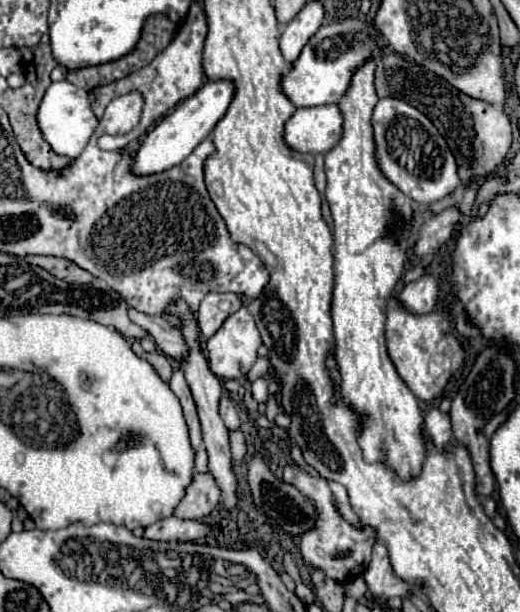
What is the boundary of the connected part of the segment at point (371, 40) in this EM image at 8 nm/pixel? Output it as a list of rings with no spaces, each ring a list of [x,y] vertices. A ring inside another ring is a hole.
[[[355,18],[323,24],[319,32],[313,34],[303,46],[299,58],[291,64],[289,72],[281,76],[279,88],[297,108],[335,104],[339,102],[339,96],[343,96],[343,92],[347,90],[351,68],[357,68],[359,64],[363,64],[365,58],[377,56],[377,52],[383,52],[385,48],[387,44],[385,40],[381,40],[379,30]]]

